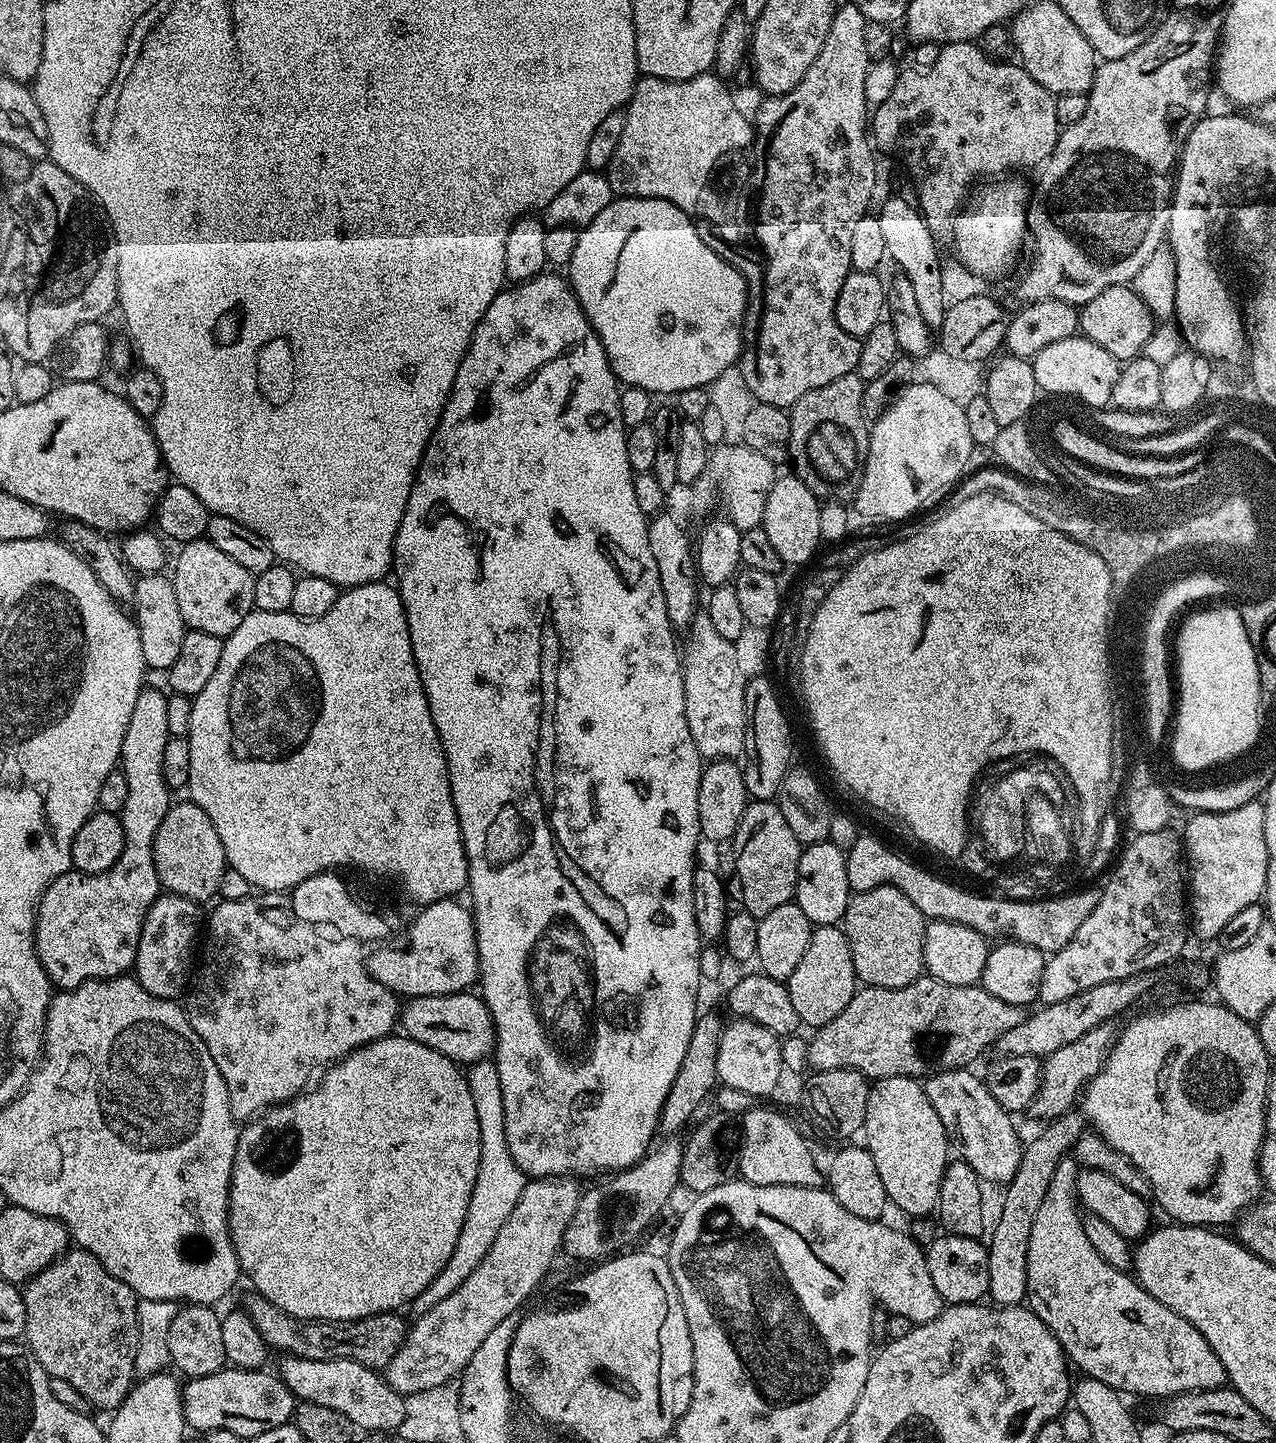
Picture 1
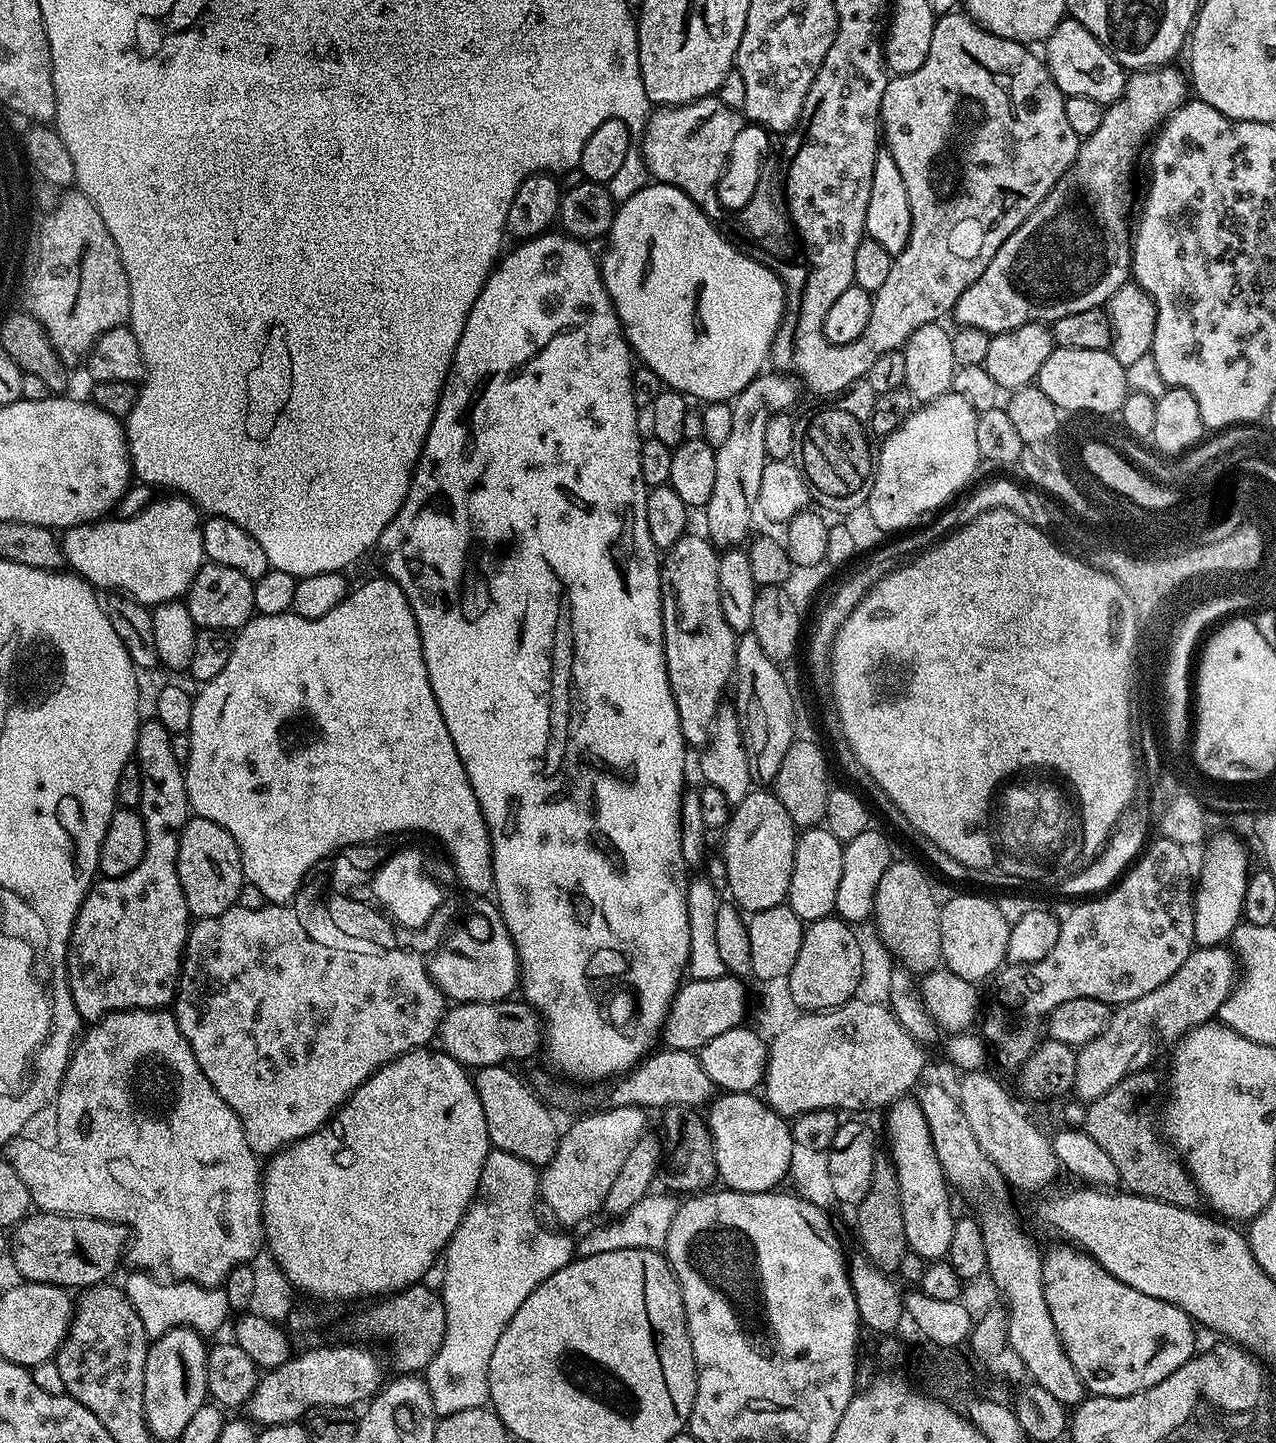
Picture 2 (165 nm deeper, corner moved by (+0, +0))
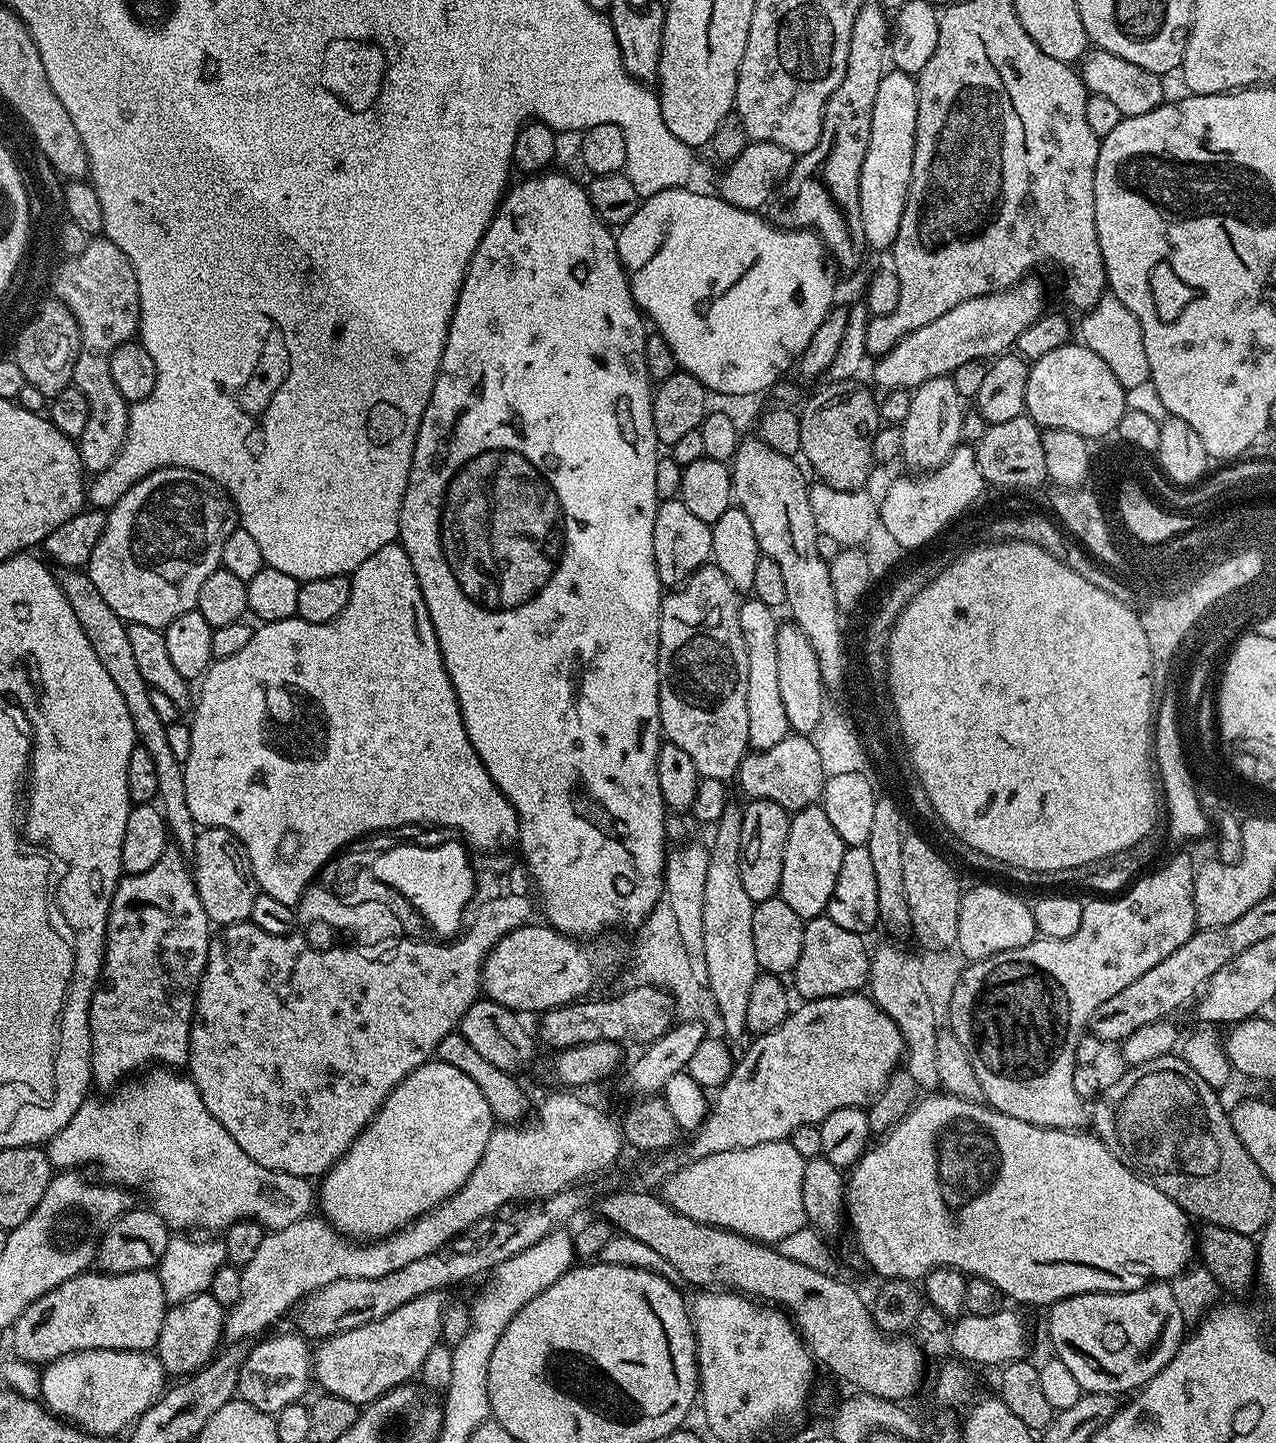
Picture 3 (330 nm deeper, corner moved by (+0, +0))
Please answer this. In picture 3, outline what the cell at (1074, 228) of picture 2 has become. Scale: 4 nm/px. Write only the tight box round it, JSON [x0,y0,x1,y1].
[875,274,1045,390]

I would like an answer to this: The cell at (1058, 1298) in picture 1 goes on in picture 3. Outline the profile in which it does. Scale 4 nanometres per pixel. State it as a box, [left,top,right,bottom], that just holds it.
[1047,1282,1186,1394]

